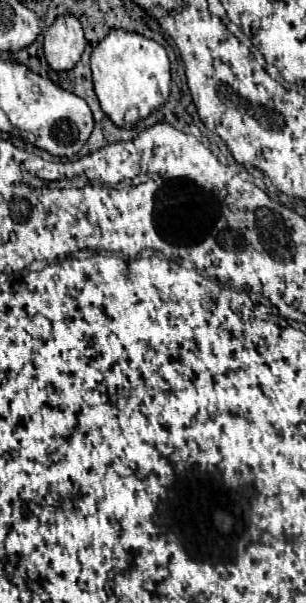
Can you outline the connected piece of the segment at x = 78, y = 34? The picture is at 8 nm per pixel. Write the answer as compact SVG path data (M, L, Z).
M58 17L44 35L44 55L54 71L70 71L84 53L84 31L76 17Z

